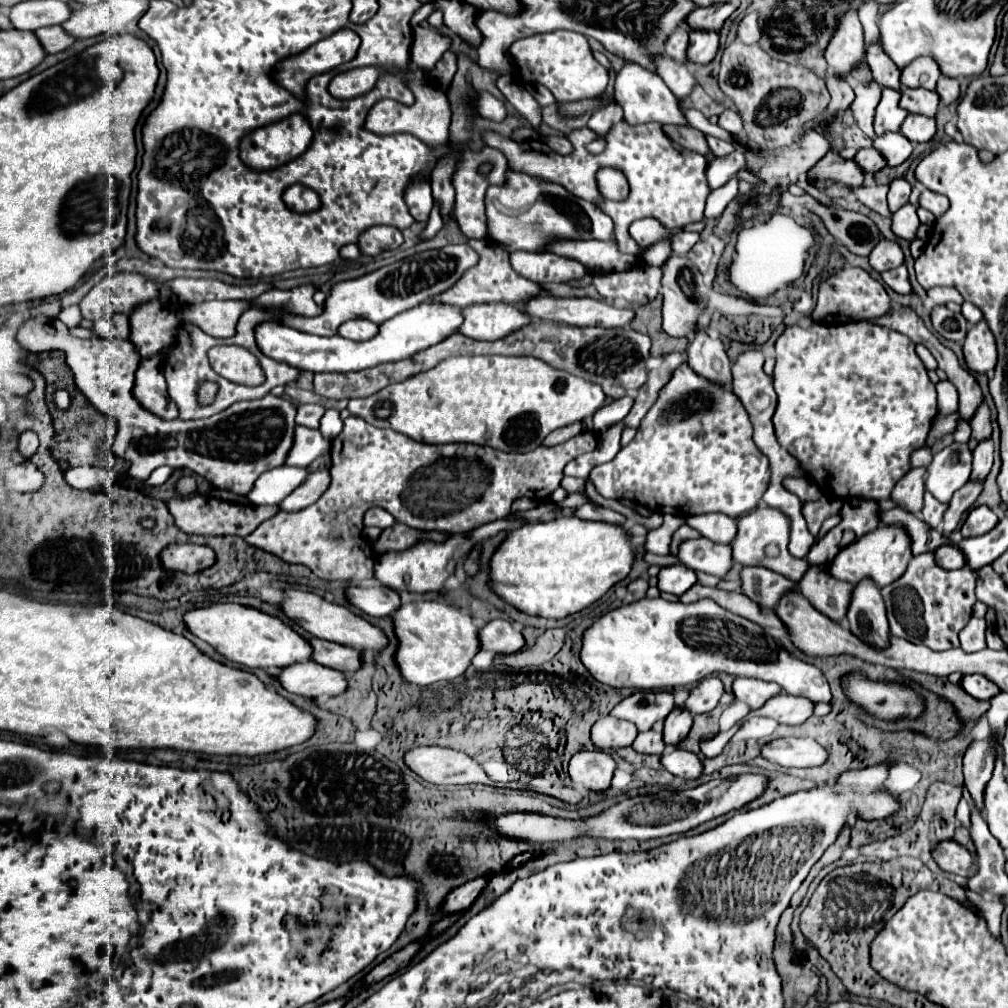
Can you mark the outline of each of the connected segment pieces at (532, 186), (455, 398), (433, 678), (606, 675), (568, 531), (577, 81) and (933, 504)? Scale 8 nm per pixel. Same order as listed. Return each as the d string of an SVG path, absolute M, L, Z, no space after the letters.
M507 168L505 184L487 188L485 216L487 240L499 244L507 252L543 252L551 240L611 240L613 236L613 220L601 212L597 204L577 198L559 184L511 168Z
M455 356L439 362L435 368L415 374L403 382L391 384L367 398L349 400L347 410L363 418L367 424L377 428L397 430L417 442L449 444L487 444L503 452L529 452L541 446L549 432L583 422L591 418L605 402L601 386L587 382L583 378L571 376L563 370L555 370L539 358L531 356Z
M437 600L403 604L393 620L399 638L395 660L403 678L411 684L429 686L439 680L453 680L469 668L473 656L479 652L479 628L473 624L471 614L453 604Z
M663 598L623 604L585 630L581 662L595 680L615 688L655 690L695 684L713 674L731 674L777 682L785 694L803 696L811 702L831 700L829 684L819 668L789 654L765 634L763 626L721 608L711 598L691 604Z
M557 516L549 522L527 522L497 546L489 560L489 590L513 608L551 620L565 618L581 612L595 600L599 600L613 584L623 580L633 564L633 550L627 540L627 532L621 526L605 522L587 522L577 516Z
M559 30L539 36L527 36L523 40L515 40L509 52L513 56L515 78L523 84L543 84L551 90L551 94L559 103L594 98L603 94L607 88L607 68L603 68L593 58L589 42L583 34Z
M925 492L925 506L921 510L923 514L923 520L931 526L931 528L939 528L941 526L941 520L943 520L943 514L947 510L947 504L935 500L931 496L931 492Z

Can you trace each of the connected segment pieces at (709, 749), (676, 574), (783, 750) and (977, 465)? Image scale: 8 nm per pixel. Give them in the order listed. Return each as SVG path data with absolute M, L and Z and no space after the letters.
M735 728L727 730L727 732L719 732L719 734L715 734L715 736L707 738L707 740L701 740L701 752L703 752L707 758L713 758L713 756L721 754L723 748L727 746L727 742L731 740L733 732L735 732Z
M663 566L657 578L659 578L657 588L661 592L671 592L675 596L681 596L697 582L695 572L687 566Z
M781 738L761 748L761 758L779 766L809 768L825 762L827 752L813 738Z
M989 436L983 444L977 444L977 448L973 452L973 472L971 472L971 478L985 480L985 476L991 470L991 466L993 466L993 438Z

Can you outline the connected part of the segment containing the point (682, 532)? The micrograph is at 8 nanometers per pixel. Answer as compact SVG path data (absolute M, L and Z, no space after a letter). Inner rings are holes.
M683 524L683 526L673 534L673 548L671 548L671 554L677 554L677 546L679 546L681 540L687 540L687 538L700 538L700 536L700 533L695 530L695 528Z

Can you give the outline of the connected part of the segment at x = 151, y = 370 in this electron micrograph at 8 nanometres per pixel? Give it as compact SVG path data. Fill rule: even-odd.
M169 346L159 350L155 356L149 356L147 360L139 362L133 396L135 396L135 400L139 400L139 404L145 410L155 412L155 416L159 416L159 418L173 420L179 416L179 410L175 408L175 402L167 394L165 377L161 368L161 362L163 362L167 350L169 350Z

